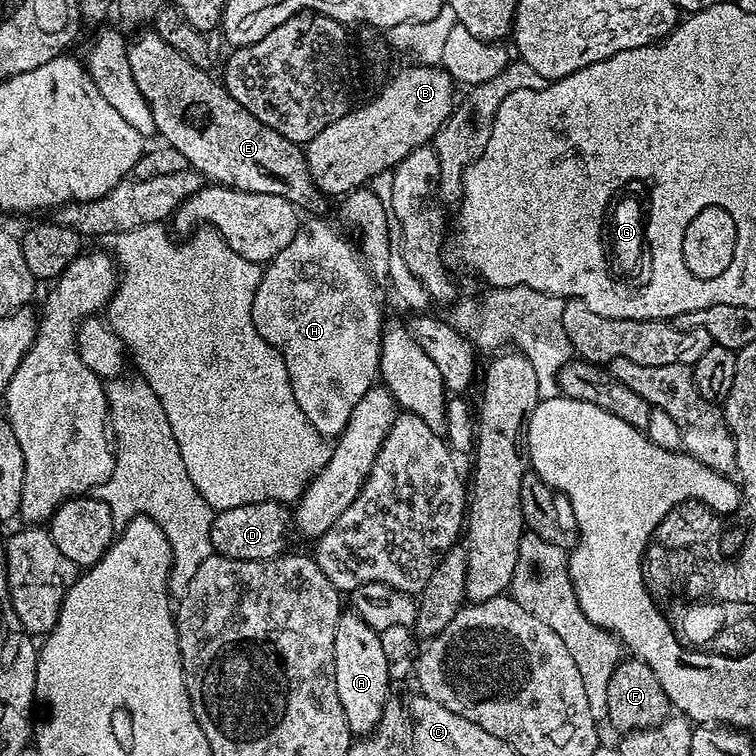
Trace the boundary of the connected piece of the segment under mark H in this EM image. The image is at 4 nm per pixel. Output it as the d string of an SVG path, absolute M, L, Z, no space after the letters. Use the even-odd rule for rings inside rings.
M324 218L305 219L297 228L294 238L290 238L286 250L282 250L272 260L269 260L261 271L258 290L254 294L252 317L258 334L262 334L262 338L266 338L266 342L270 346L274 346L274 350L278 350L278 354L286 362L288 385L294 390L294 398L302 410L304 419L312 423L314 430L318 430L320 436L336 438L350 422L350 414L354 414L354 406L358 406L358 402L362 402L362 394L366 394L366 390L370 390L377 383L380 375L380 339L384 333L386 313L380 309L380 292L376 289L376 280L368 273L368 268L364 265L363 258L356 253L355 246L334 225L327 224L326 221L320 219Z

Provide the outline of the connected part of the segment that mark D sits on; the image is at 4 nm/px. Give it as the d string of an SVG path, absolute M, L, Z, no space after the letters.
M274 500L247 504L246 506L222 508L213 515L212 525L210 526L210 542L212 543L213 553L217 556L225 556L235 560L273 560L275 556L285 555L287 548L284 547L288 544L288 528L290 532L289 509Z

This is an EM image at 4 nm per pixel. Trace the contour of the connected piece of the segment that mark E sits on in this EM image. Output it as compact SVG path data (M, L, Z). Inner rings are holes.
M144 30L137 35L136 41L131 41L131 43L128 44L128 57L130 58L130 70L131 73L134 76L134 82L138 85L138 90L142 91L142 96L146 98L147 104L150 106L151 113L154 115L154 124L156 126L156 132L161 135L165 140L163 140L169 147L174 148L178 150L180 154L184 158L186 158L189 167L192 168L193 171L199 173L201 176L203 176L207 181L210 181L211 183L214 183L218 186L223 186L226 188L237 188L238 190L242 190L243 192L253 192L254 194L278 194L282 198L286 198L288 201L291 202L291 204L295 204L297 209L303 210L304 208L306 211L308 211L308 214L320 214L323 212L320 212L324 208L324 203L326 203L326 197L323 192L320 191L319 188L316 187L315 182L312 181L312 175L310 174L310 170L308 169L308 158L305 152L305 149L301 147L301 145L295 144L294 142L290 142L288 138L282 138L282 134L278 134L278 130L274 130L270 126L266 126L262 123L258 118L254 118L254 114L250 114L250 110L246 110L241 104L239 104L236 99L231 96L231 94L226 91L226 89L223 86L223 83L216 79L214 80L210 75L212 75L207 69L200 68L198 66L194 66L194 62L190 62L186 58L182 58L182 54L178 54L178 50L174 50L174 46L166 46L166 42L162 42L162 38L154 31L154 30Z

